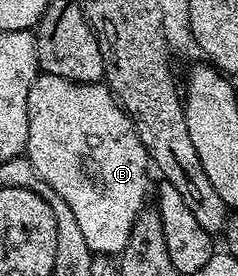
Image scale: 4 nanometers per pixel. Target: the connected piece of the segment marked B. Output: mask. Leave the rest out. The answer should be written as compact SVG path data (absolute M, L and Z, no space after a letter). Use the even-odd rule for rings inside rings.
M40 72L33 87L29 87L27 114L29 139L25 150L26 160L31 162L39 178L49 183L49 187L53 187L61 199L65 199L92 254L122 253L125 243L129 243L129 231L133 231L133 223L145 207L146 201L143 200L147 197L149 158L129 115L115 100L114 93L103 83L77 83Z

